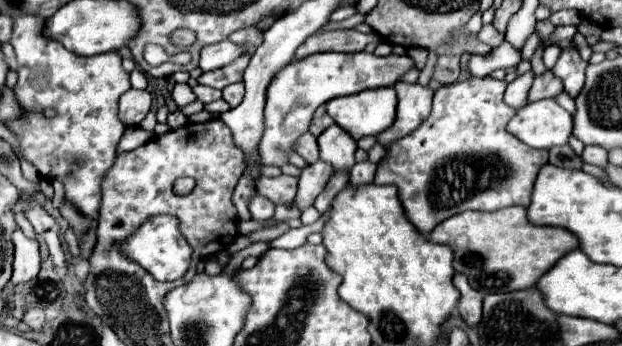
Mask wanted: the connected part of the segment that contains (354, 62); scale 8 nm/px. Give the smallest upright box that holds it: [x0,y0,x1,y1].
[261,52,413,166]

